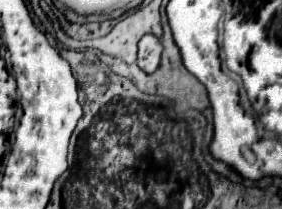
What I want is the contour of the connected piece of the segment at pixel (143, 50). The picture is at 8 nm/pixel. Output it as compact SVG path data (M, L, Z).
M147 34L139 42L139 54L137 54L137 66L145 72L151 74L157 70L161 58L161 40L157 36Z

